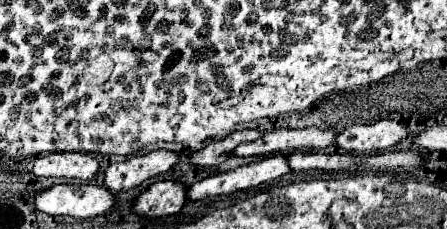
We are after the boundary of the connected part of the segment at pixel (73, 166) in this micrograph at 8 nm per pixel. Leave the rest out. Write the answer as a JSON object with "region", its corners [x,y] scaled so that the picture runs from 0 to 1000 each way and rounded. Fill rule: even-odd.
{"region":[[[112,668],[81,686],[72,747],[85,773],[148,773],[201,790],[219,747],[219,694],[192,668]]]}

